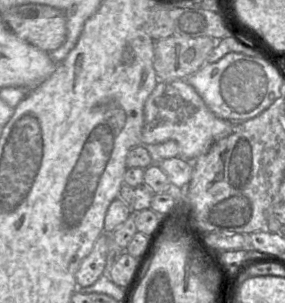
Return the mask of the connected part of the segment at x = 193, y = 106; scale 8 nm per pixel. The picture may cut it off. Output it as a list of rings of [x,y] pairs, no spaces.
[[[186,80],[159,81],[145,102],[140,145],[174,140],[180,147],[179,157],[195,160],[206,153],[215,142],[228,136],[233,131],[234,124],[236,123],[217,117]]]

